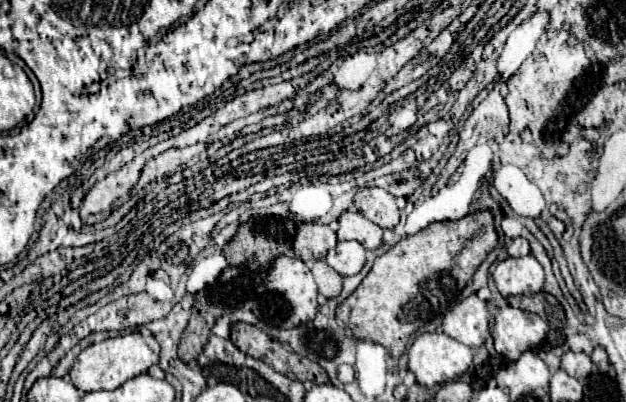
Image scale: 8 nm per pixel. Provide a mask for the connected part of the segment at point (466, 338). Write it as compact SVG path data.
M476 294L468 296L444 316L442 330L470 348L480 348L490 336L490 314L486 302Z

